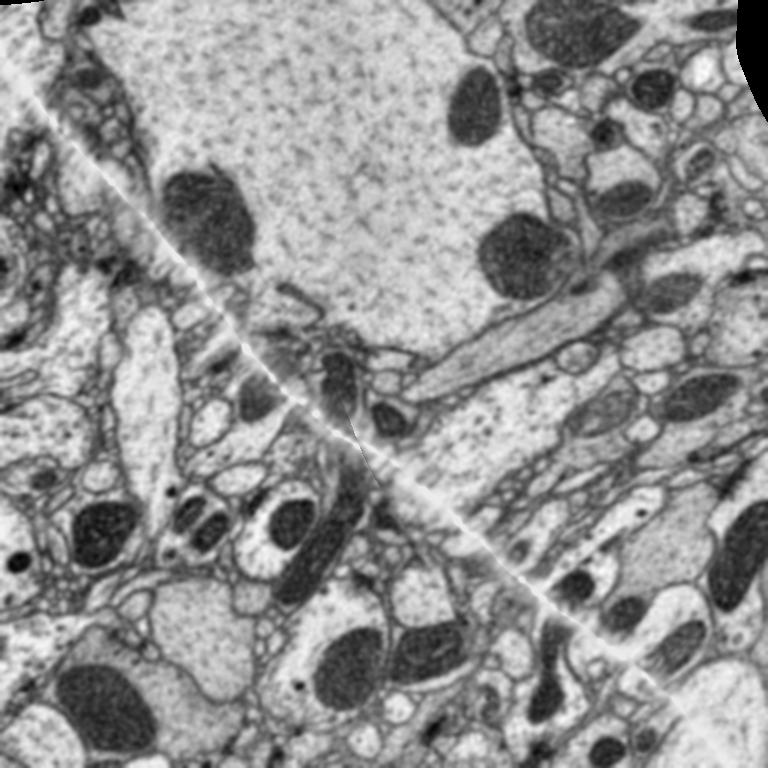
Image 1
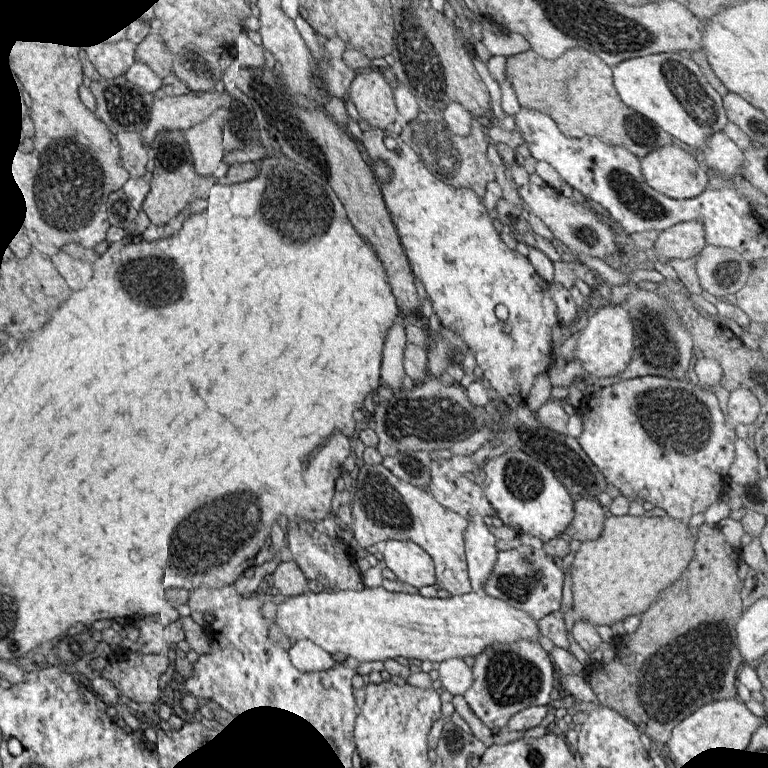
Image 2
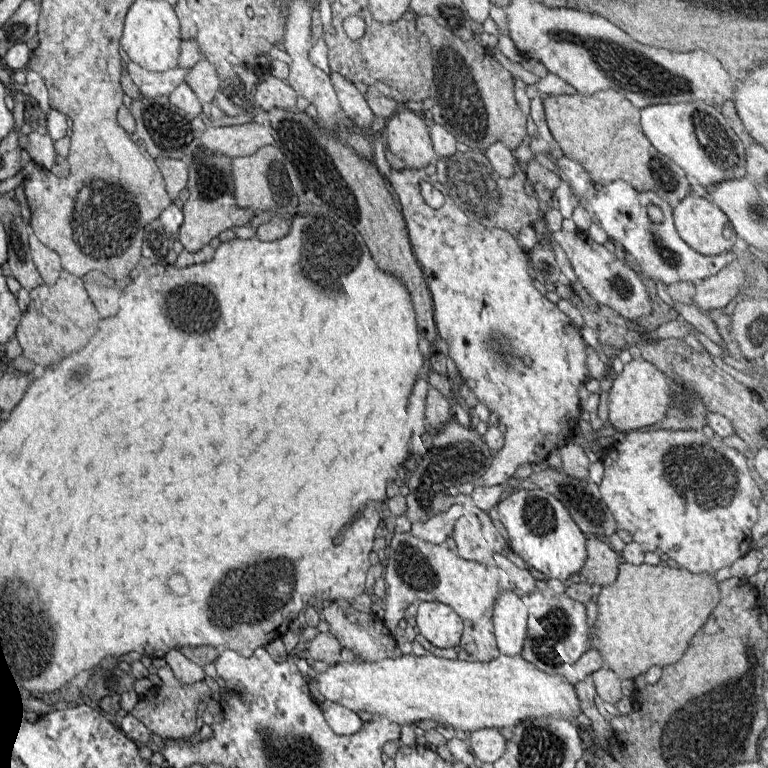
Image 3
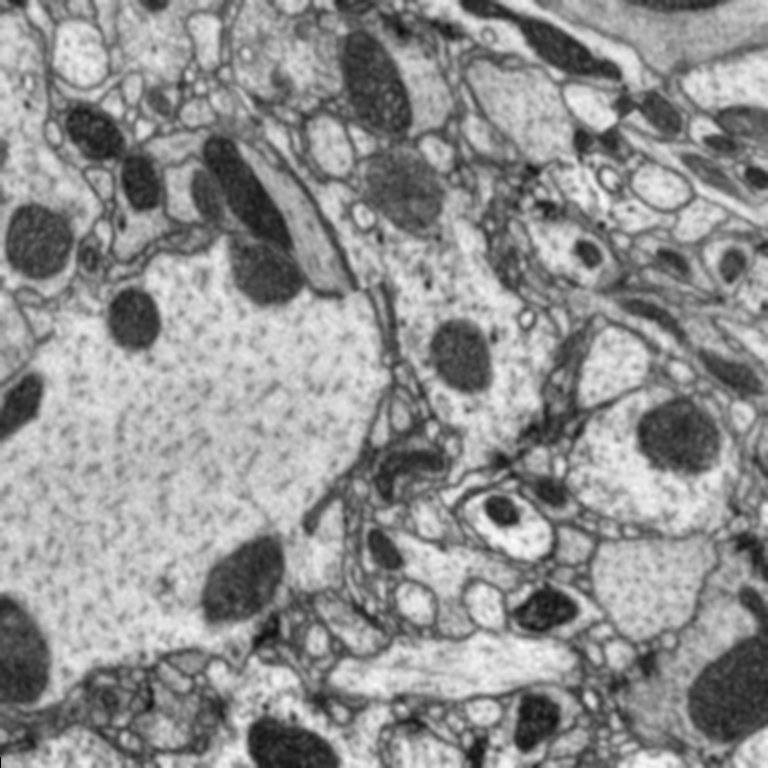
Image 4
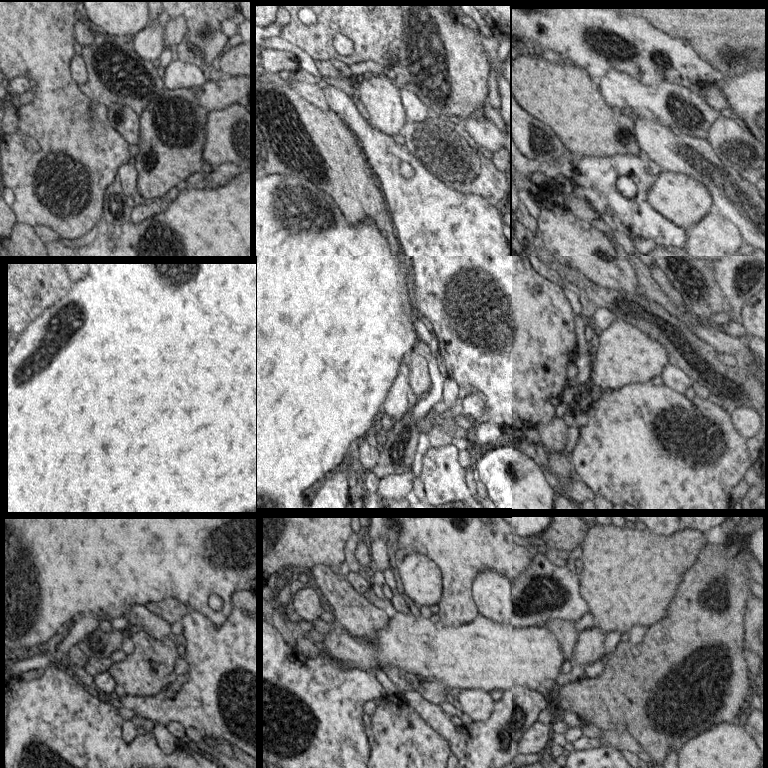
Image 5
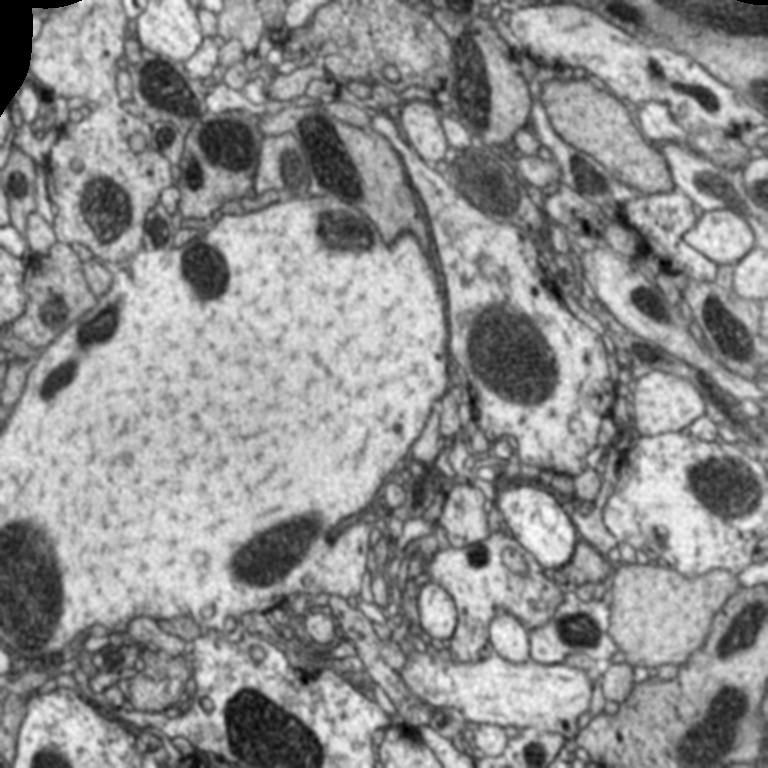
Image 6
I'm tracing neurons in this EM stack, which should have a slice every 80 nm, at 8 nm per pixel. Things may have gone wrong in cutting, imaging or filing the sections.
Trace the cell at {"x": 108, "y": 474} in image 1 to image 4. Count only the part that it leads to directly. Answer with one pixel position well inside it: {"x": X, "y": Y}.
{"x": 483, "y": 712}

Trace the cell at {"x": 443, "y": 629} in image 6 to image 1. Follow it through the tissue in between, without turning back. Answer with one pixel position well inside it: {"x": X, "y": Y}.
{"x": 212, "y": 421}

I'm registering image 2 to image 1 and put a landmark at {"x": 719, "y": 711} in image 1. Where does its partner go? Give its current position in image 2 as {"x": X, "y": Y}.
{"x": 745, "y": 42}

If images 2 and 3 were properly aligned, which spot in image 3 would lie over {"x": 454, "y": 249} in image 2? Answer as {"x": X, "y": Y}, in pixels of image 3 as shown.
{"x": 481, "y": 295}

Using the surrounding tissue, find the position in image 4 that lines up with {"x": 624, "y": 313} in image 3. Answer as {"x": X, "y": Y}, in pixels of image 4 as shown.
{"x": 585, "y": 281}

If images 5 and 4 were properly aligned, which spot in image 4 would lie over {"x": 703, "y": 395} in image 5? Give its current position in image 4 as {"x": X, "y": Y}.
{"x": 702, "y": 386}

